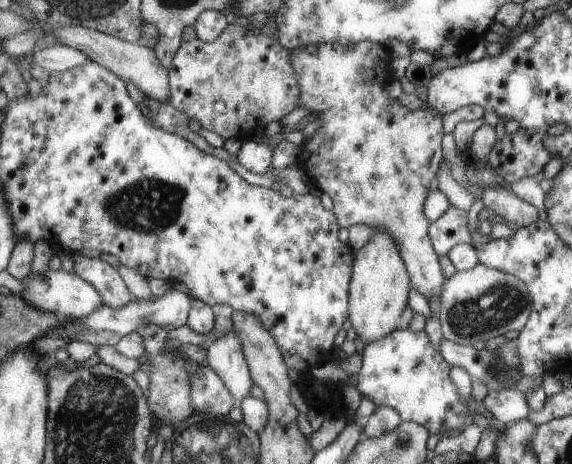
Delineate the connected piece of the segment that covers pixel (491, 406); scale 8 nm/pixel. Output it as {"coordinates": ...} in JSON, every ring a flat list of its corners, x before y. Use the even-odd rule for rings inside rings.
{"coordinates":[[514,389,488,391,482,403,497,421,497,429,499,431,503,430,507,424,523,420,529,413,525,395]]}

